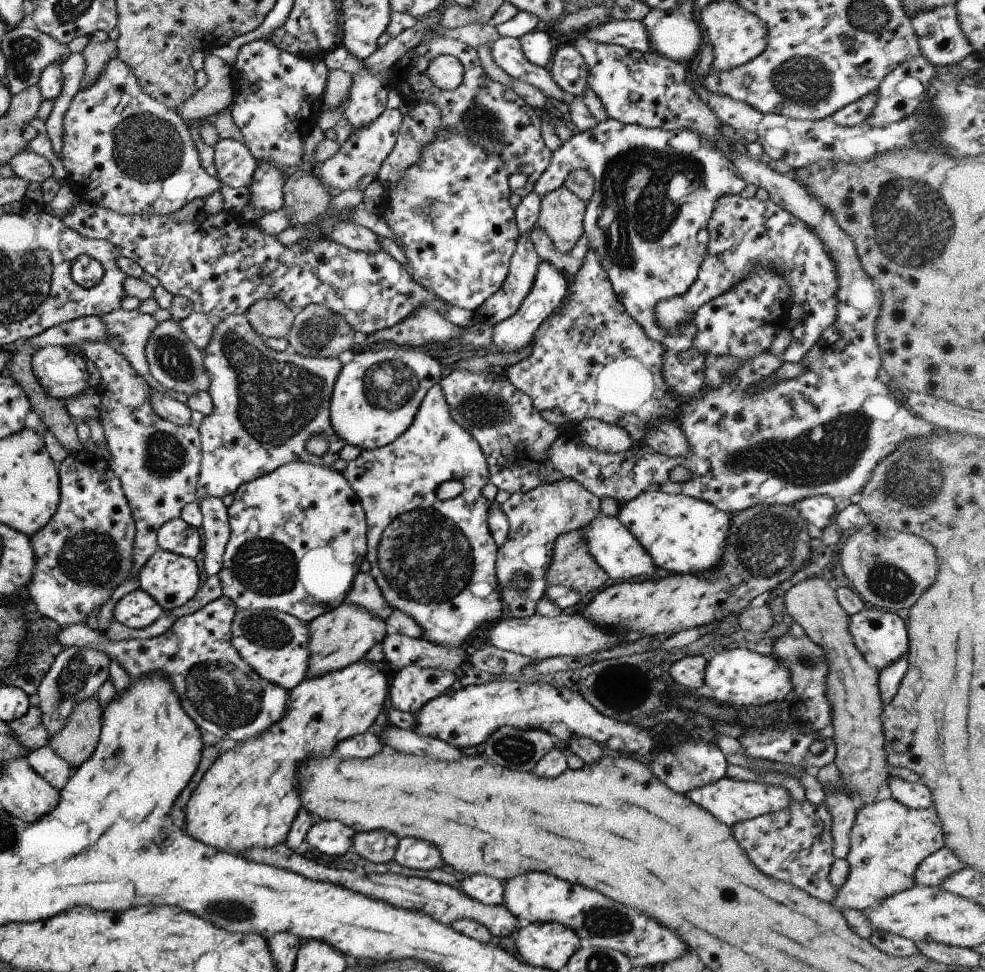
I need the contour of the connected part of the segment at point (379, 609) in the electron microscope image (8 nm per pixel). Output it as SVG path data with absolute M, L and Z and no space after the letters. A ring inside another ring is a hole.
M361 571L357 572L353 586L343 603L362 606L362 609L368 610L370 614L376 614L384 622L394 612L390 604L386 603L380 588L374 582L374 578L370 574Z

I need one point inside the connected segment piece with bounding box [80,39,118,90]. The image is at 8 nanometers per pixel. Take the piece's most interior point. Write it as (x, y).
(96, 55)

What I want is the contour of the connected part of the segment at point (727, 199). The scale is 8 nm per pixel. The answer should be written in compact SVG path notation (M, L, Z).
M726 194L716 200L712 217L708 220L709 244L707 254L700 266L696 282L684 296L676 296L662 301L656 310L656 322L660 328L668 330L670 334L678 334L682 326L686 326L694 319L696 310L725 294L742 282L754 266L776 268L784 274L792 294L790 302L802 306L802 320L791 330L792 342L784 350L782 358L785 363L798 363L806 356L806 352L818 342L822 330L834 324L838 314L838 270L834 268L832 256L826 250L822 238L814 234L814 228L794 218L769 199L765 202L756 197L746 199L740 195Z

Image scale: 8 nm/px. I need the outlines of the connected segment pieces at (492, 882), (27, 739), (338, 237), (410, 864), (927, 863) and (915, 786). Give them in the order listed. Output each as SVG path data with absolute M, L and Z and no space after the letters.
M472 874L460 881L463 894L484 905L504 905L506 886L502 880L487 875Z
M30 705L28 712L18 720L8 723L15 737L29 750L36 750L49 744L49 732L40 719L42 711L38 705Z
M348 220L336 222L334 230L330 232L330 238L331 241L354 251L378 252L382 250L380 240L372 230Z
M402 838L393 861L404 868L424 871L444 866L440 850L434 844L418 838Z
M946 846L920 862L914 874L916 886L939 887L950 874L966 868L966 864Z
M890 776L887 783L892 799L907 808L926 810L934 806L930 790L920 782L910 783L899 777Z

